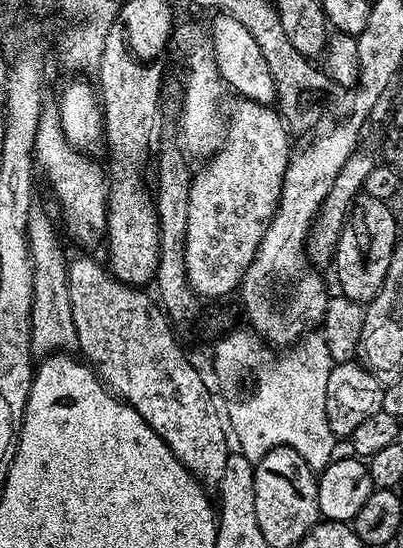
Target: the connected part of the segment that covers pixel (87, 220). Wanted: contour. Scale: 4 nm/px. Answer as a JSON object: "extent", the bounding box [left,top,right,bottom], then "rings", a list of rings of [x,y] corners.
{"extent":[33,106,107,245],"rings":[[[41,106],[33,160],[42,169],[52,191],[61,204],[67,233],[80,245],[94,245],[107,232],[107,184],[103,174],[83,152],[77,151],[65,137],[61,127],[59,106]]]}

